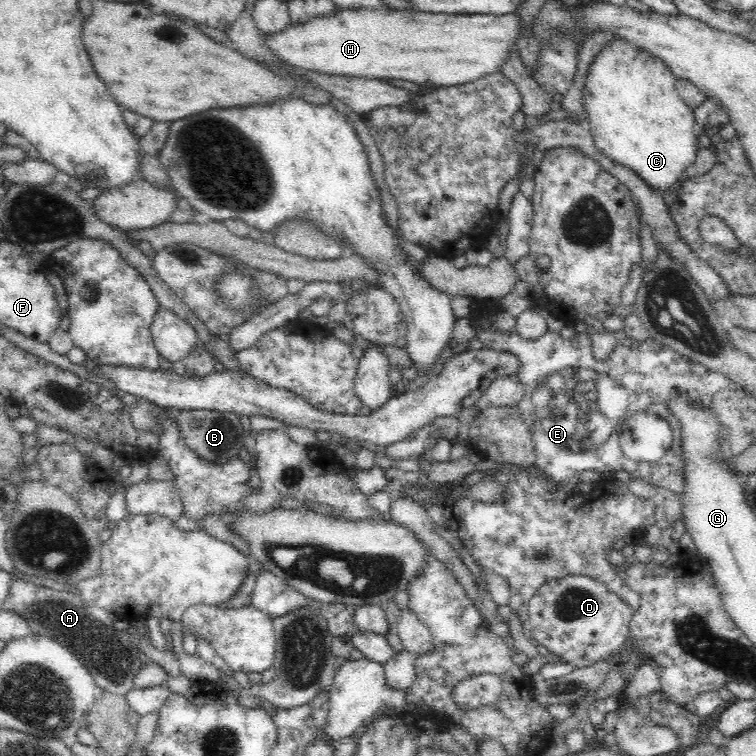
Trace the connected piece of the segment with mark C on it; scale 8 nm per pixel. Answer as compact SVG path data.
M612 39L605 44L605 47L592 59L592 64L589 66L585 85L583 86L583 105L585 107L585 115L588 120L587 127L592 135L592 141L594 141L595 150L602 156L612 160L615 164L620 164L629 170L638 174L640 180L648 186L649 188L654 188L657 192L661 192L664 195L669 189L676 188L678 186L678 191L681 190L682 183L679 179L685 175L692 174L692 168L696 158L699 155L699 149L697 143L697 137L694 133L695 118L693 115L693 109L688 106L681 99L681 96L676 90L676 77L668 70L668 67L664 65L664 61L660 61L658 57L650 55L650 53L642 50L636 49L636 47L626 43L626 41L618 41L618 39Z

